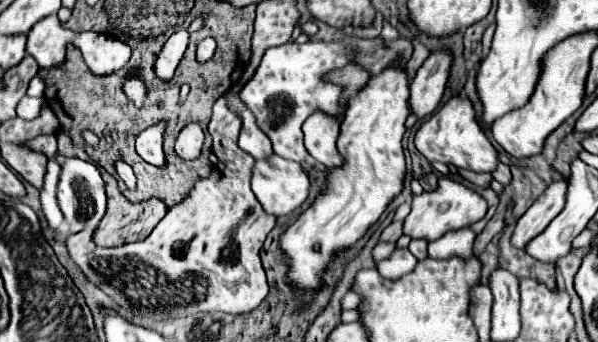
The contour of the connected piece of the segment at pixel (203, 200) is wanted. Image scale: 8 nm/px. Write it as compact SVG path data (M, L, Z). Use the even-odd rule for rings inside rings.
M221 96L215 102L213 116L209 122L209 134L213 136L213 154L219 158L215 168L221 172L221 176L209 176L205 180L199 180L191 194L183 202L175 204L145 240L123 244L117 248L99 248L91 240L93 230L87 228L77 234L71 234L65 242L71 260L81 268L87 280L99 286L117 306L127 308L133 314L143 314L143 318L167 320L215 310L243 314L257 308L269 292L265 270L259 260L259 250L265 242L265 236L275 226L275 216L263 212L259 200L249 188L255 160L237 146L241 120L237 112L231 112L231 108L227 108L225 98L227 96Z

